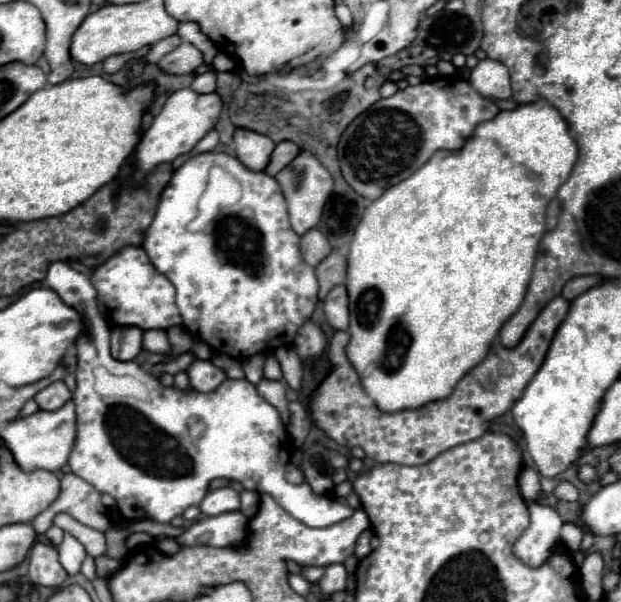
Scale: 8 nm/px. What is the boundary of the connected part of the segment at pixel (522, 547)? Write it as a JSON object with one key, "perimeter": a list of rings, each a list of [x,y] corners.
{"perimeter":[[[526,500],[530,510],[530,526],[514,546],[516,556],[528,566],[540,566],[560,542],[562,518],[548,504]]]}

